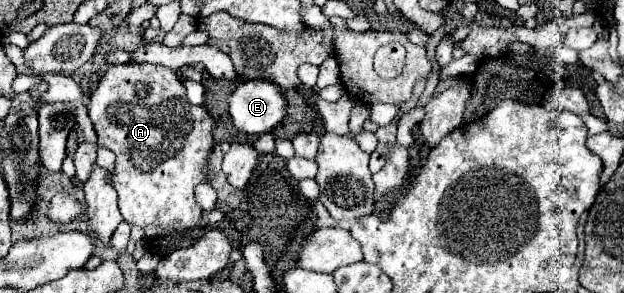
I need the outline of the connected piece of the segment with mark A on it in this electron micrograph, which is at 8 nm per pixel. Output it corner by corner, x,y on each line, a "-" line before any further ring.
114,64
110,66
110,70
100,78
98,82
98,88
90,94
90,104
88,104
88,114
90,114
90,120
94,124
94,130
98,134
98,146
102,148
108,148
116,154
116,168
112,172
114,176
114,186
116,186
116,192
118,192
118,206
120,206
120,212
124,216
126,222
134,224
134,226
160,226
160,228
178,228
178,230
192,230
198,226
200,222
200,216
202,216
202,206
196,202
194,198
194,188
204,180
204,162
208,158
208,150
212,150
212,116
204,110
204,108
198,108
198,106
192,106
186,98
186,90
176,74
176,70
172,68
166,68
166,66
156,66
156,64

